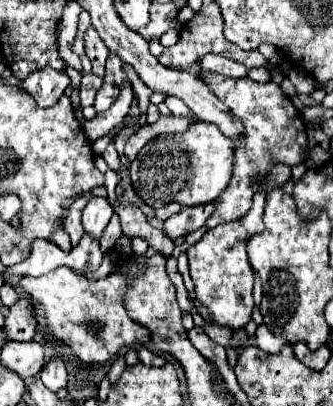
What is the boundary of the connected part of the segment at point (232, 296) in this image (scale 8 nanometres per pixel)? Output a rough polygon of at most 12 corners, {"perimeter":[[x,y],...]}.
{"perimeter":[[276,164],[239,221],[187,249],[197,301],[219,327],[251,321],[255,273],[245,245],[263,229]]}

